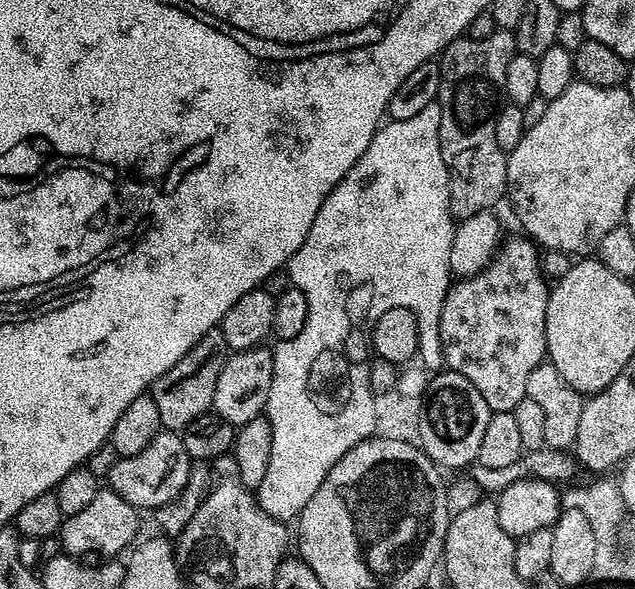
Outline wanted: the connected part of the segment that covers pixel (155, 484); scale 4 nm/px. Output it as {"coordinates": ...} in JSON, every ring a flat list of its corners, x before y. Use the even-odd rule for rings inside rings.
{"coordinates":[[162,431,139,451,139,455,118,457,115,467,111,467,107,478,108,488,113,489,124,501,131,503,138,511,154,511,163,507,163,503,171,503,175,495,187,487,191,459,187,455,187,447,183,447,180,432]]}

